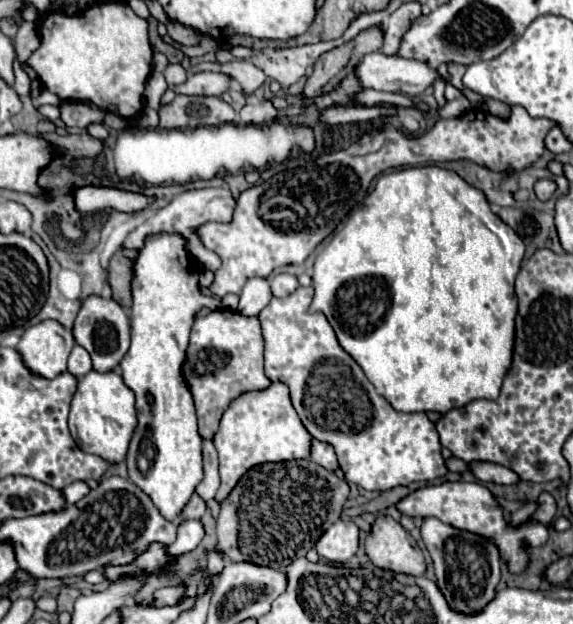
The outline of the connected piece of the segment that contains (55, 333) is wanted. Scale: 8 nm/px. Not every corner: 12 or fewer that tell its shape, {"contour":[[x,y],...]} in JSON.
{"contour":[[55,320],[25,330],[17,352],[31,374],[67,370],[75,338]]}

